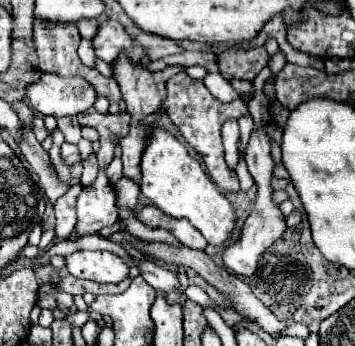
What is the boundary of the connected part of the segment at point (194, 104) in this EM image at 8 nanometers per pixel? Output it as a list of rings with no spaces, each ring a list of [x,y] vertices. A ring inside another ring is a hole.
[[[179,73],[179,75],[171,77],[171,81],[167,81],[165,107],[169,111],[169,119],[181,131],[181,135],[185,137],[185,141],[203,157],[203,163],[205,163],[211,179],[215,181],[215,185],[221,187],[223,191],[239,191],[237,175],[235,175],[235,171],[231,171],[227,167],[225,157],[223,157],[221,125],[225,121],[229,121],[229,119],[235,119],[237,121],[243,115],[249,115],[247,103],[243,99],[235,99],[231,103],[221,103],[219,99],[215,99],[207,91],[207,87],[203,85],[203,81],[195,81],[187,73]]]

